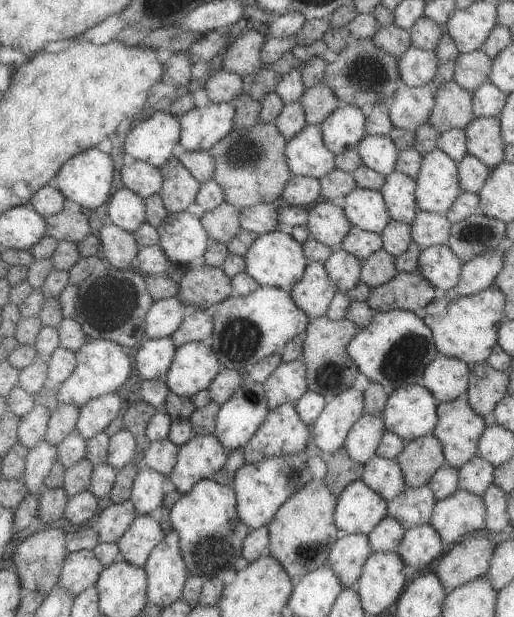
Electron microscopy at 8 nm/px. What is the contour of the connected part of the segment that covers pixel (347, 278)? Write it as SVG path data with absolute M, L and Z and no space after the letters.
M334 247L322 264L337 292L345 293L360 282L360 261L341 248Z

